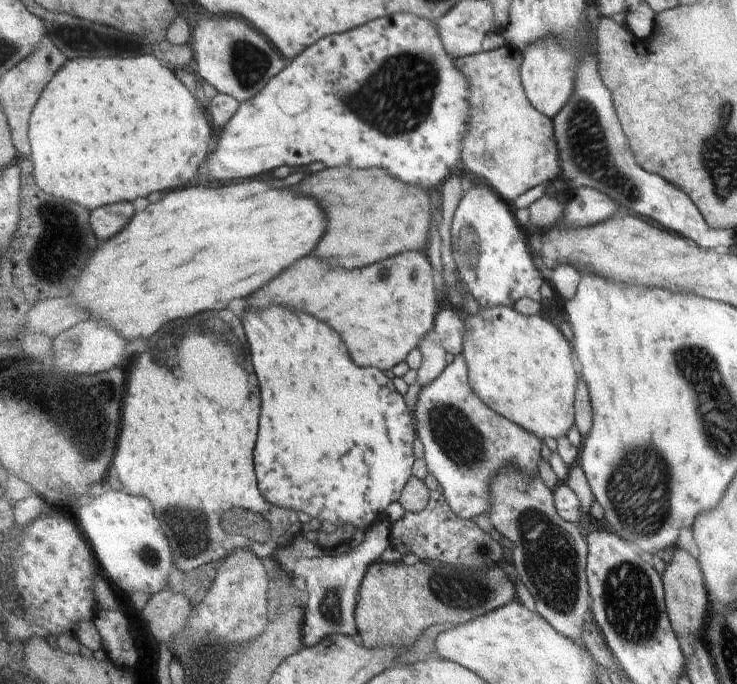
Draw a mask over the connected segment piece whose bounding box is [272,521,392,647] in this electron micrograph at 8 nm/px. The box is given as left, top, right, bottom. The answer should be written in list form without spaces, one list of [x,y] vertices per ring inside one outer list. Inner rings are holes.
[[[379,521],[365,530],[364,541],[359,544],[357,550],[351,550],[347,555],[341,557],[331,556],[312,559],[305,554],[299,554],[297,550],[294,552],[293,545],[278,546],[275,550],[272,558],[279,562],[281,569],[285,570],[287,574],[291,574],[293,577],[301,578],[301,576],[303,576],[306,580],[309,597],[307,598],[307,624],[304,628],[304,643],[307,647],[315,646],[320,643],[320,640],[331,635],[345,635],[351,637],[359,632],[356,619],[358,602],[357,598],[355,598],[355,594],[357,594],[357,590],[359,592],[370,564],[379,561],[381,554],[385,552],[385,548],[390,545],[391,533],[391,524],[389,524],[388,521]]]

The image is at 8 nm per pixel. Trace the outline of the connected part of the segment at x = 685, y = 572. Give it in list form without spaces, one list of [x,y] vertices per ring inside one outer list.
[[[675,548],[672,559],[665,564],[662,574],[662,589],[665,593],[666,615],[669,617],[675,636],[681,640],[681,634],[692,637],[701,630],[707,616],[707,598],[701,582],[701,565],[689,553]]]

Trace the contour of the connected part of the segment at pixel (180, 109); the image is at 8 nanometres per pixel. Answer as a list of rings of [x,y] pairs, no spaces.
[[[140,55],[134,58],[119,57],[76,57],[69,59],[58,74],[46,86],[42,92],[42,98],[38,100],[37,106],[30,118],[30,143],[32,153],[29,157],[35,171],[39,186],[50,195],[76,202],[90,211],[112,205],[115,203],[133,202],[139,196],[149,196],[153,192],[163,192],[163,190],[182,189],[187,186],[193,178],[199,174],[199,166],[207,160],[209,154],[209,142],[211,142],[211,124],[204,110],[199,108],[195,95],[189,92],[189,88],[175,76],[173,70],[163,66],[163,61],[151,55]]]

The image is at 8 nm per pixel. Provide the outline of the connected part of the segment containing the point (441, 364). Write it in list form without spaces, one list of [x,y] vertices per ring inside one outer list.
[[[425,335],[419,343],[423,355],[421,368],[417,371],[417,380],[422,386],[431,384],[447,368],[447,351],[443,345]]]

